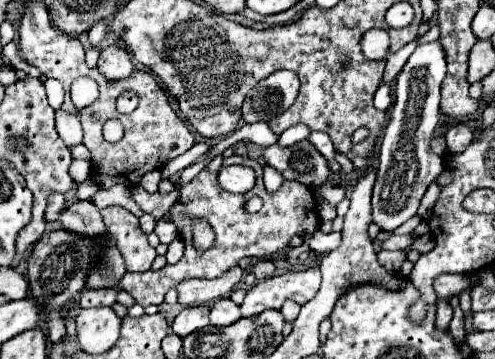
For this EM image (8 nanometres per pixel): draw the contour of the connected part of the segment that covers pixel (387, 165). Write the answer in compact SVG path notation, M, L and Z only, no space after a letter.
M440 41L422 43L396 77L396 99L378 155L378 173L372 191L372 221L384 231L394 231L416 213L428 181L444 171L444 159L430 151L430 139L440 119L440 83L446 77L444 47Z

